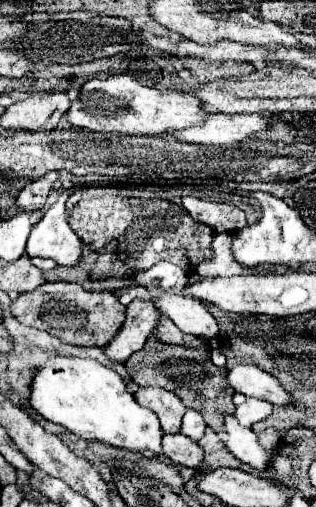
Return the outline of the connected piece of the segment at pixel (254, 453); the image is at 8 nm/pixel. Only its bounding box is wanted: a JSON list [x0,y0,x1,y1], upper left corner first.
[223,417,269,471]

